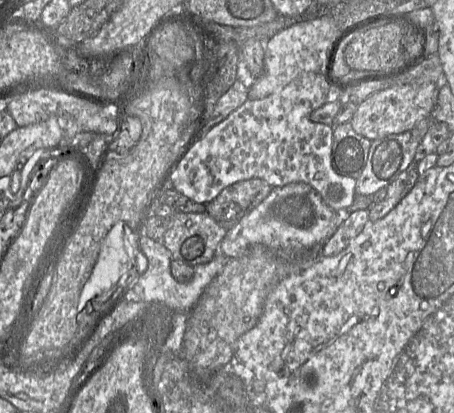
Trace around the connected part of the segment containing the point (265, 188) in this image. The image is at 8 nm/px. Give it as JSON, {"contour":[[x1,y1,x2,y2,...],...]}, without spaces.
{"contour":[[260,178,237,181,206,203,205,212,228,230,259,205,272,188,269,183]]}

